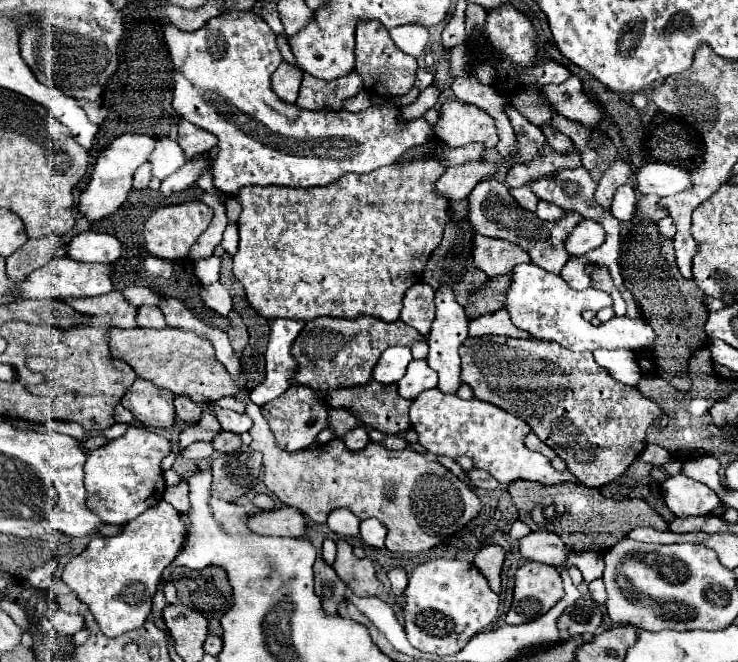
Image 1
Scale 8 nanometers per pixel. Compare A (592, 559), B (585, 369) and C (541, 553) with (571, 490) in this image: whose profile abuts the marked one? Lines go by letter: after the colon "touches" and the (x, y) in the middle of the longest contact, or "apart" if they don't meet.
A: touches (582, 550)
B: touches (586, 485)
C: touches (560, 538)

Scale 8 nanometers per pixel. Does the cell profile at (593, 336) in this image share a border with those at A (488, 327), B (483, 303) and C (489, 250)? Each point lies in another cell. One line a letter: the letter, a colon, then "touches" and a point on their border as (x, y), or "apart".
A: touches (515, 324)
B: touches (505, 290)
C: touches (517, 265)

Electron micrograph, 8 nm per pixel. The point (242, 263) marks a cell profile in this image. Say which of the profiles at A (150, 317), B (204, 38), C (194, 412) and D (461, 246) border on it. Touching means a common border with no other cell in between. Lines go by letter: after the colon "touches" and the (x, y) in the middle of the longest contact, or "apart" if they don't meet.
A: apart
B: touches (313, 186)
C: apart
D: touches (433, 250)

